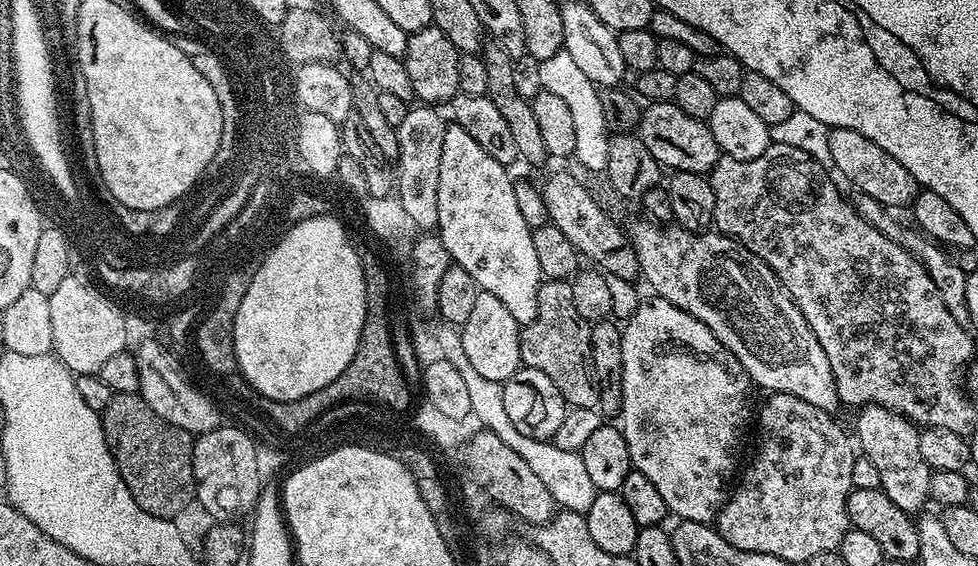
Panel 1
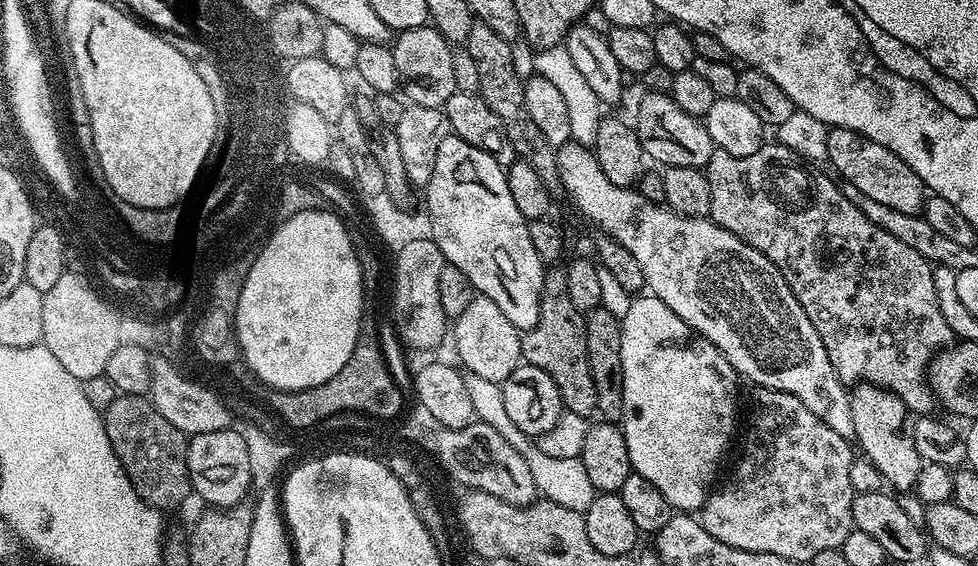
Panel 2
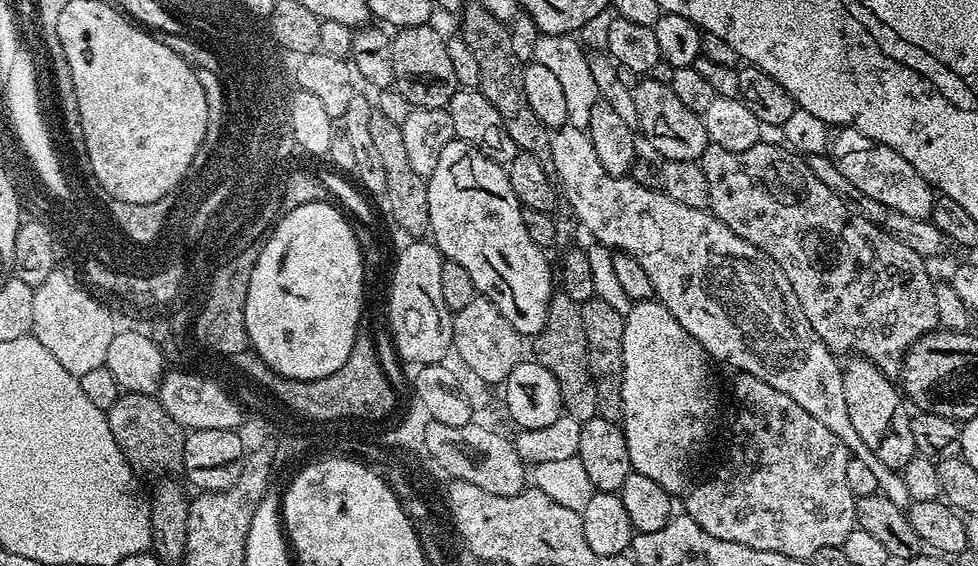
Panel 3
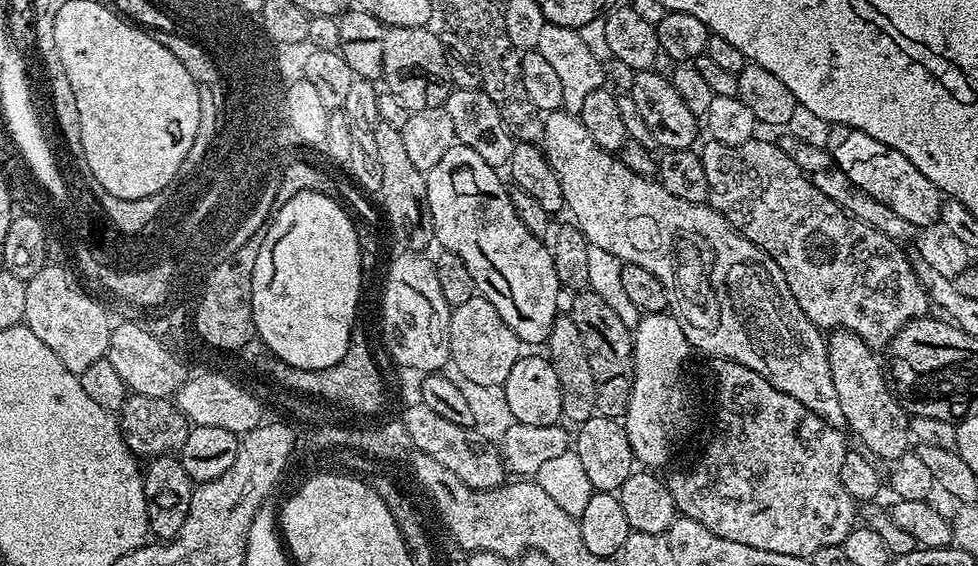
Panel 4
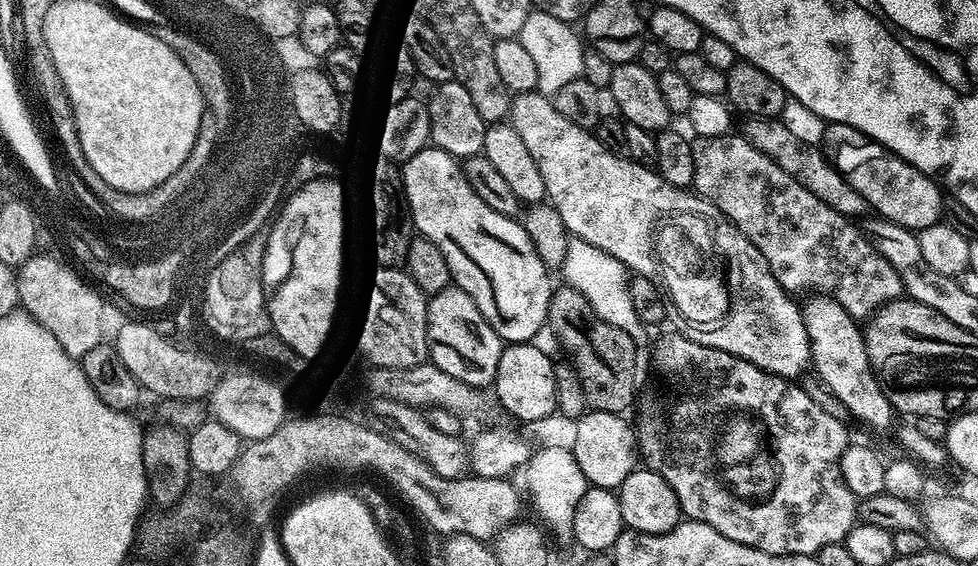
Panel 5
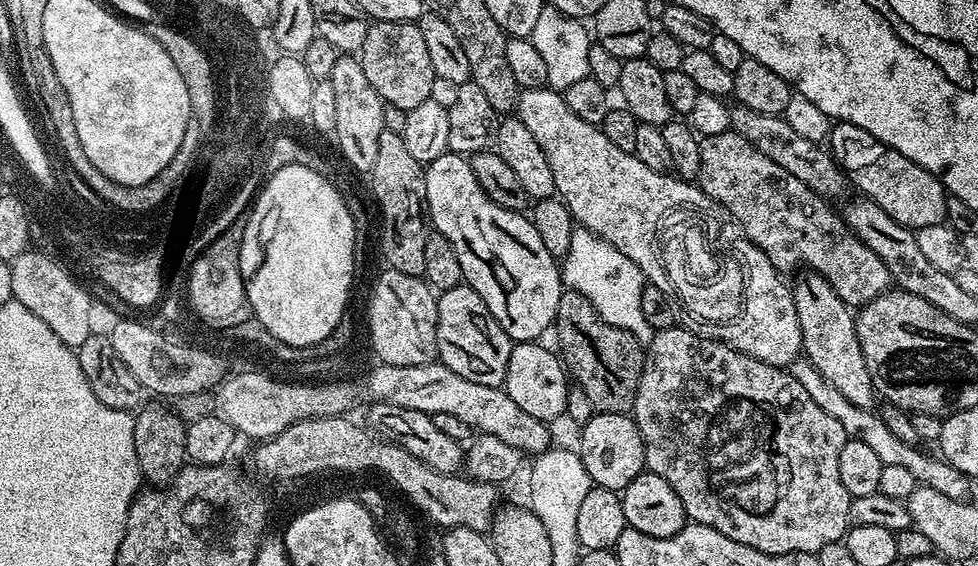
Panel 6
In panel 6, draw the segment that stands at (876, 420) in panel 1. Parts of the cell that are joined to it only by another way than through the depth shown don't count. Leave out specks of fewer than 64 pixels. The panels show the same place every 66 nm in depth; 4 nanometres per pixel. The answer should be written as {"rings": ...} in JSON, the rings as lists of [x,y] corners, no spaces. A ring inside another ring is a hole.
{"rings":[[[804,274],[791,285],[794,310],[802,330],[803,353],[812,365],[836,390],[856,406],[871,409],[876,399],[869,371],[866,370],[862,348],[858,343],[853,309],[830,286],[828,280],[815,274]]]}

